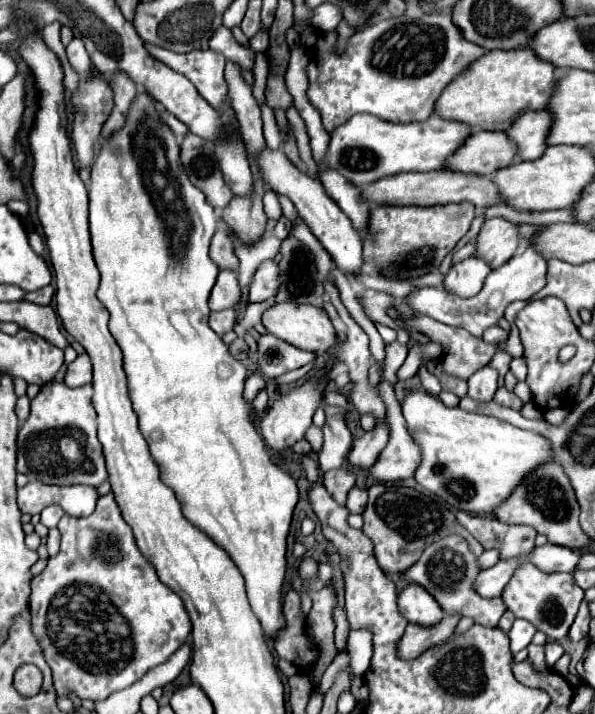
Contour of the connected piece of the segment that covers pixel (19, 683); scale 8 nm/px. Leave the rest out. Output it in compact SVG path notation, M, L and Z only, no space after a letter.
M22 665L14 673L14 685L22 697L28 697L32 693L32 665Z

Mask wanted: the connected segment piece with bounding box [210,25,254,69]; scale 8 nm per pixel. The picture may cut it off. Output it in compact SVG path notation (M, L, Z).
M223 25L220 26L220 29L216 29L216 33L212 35L210 49L222 53L226 59L230 59L246 69L252 69L252 65L254 65L254 53L248 47L238 45L236 39L232 37L231 30Z

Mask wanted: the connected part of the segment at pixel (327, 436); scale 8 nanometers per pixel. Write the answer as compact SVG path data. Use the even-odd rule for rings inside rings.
M342 415L326 417L326 423L322 427L324 433L324 447L318 453L318 465L322 471L338 469L346 461L346 455L352 447L352 433L346 427L346 421Z

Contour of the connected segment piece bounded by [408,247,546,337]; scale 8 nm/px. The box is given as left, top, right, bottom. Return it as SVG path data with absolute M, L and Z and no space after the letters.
M528 247L522 253L514 255L502 267L490 271L490 275L484 281L482 291L476 297L462 299L462 297L446 293L444 289L422 287L422 289L412 291L408 295L408 301L410 301L410 305L416 313L430 315L436 321L452 325L452 327L464 327L474 337L480 337L484 329L488 329L492 325L498 325L498 321L504 317L504 309L510 303L514 303L518 299L526 299L526 301L532 299L544 285L546 285L546 259L542 255L538 255L536 249Z

